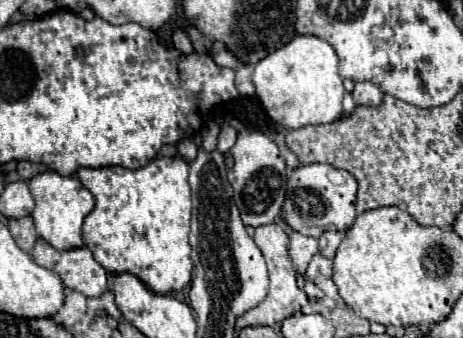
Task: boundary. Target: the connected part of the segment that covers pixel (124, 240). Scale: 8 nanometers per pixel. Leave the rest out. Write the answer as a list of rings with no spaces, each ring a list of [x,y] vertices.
[[[181,156],[153,158],[145,168],[79,168],[77,178],[93,194],[95,208],[83,222],[85,246],[93,252],[95,260],[107,272],[131,272],[141,278],[155,294],[183,290],[191,282],[191,246],[189,246],[189,220],[191,220],[191,188],[187,182],[189,162]]]

